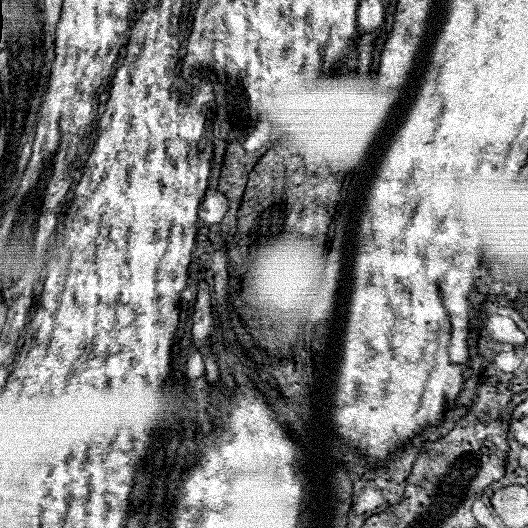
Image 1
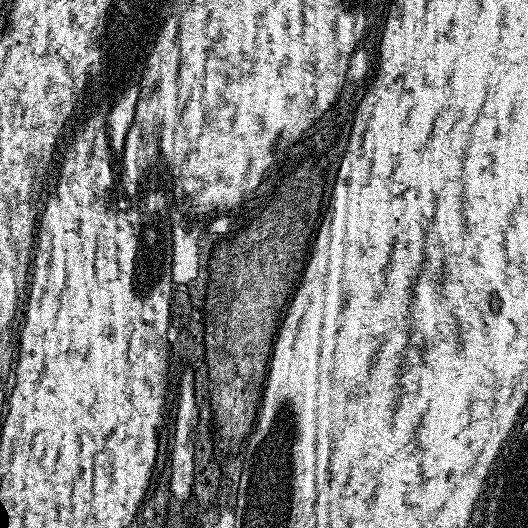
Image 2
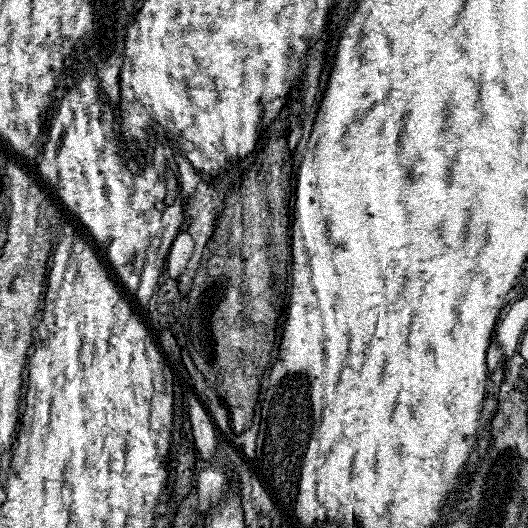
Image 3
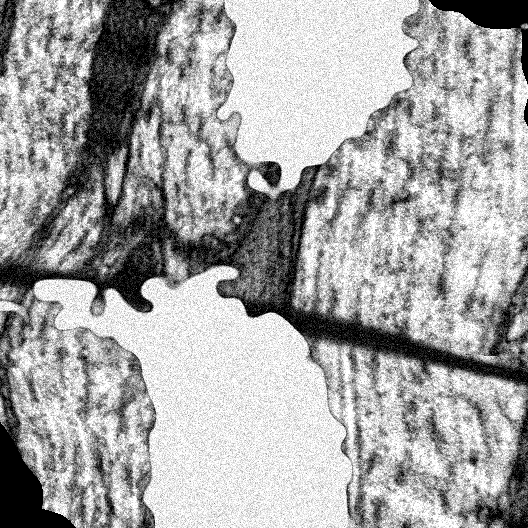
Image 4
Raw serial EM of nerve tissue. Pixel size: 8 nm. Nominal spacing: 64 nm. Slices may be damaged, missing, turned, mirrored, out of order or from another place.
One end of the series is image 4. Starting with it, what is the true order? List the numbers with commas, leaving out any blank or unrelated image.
4, 2, 3, 1

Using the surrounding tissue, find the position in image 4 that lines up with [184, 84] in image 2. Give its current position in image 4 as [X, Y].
[167, 122]

